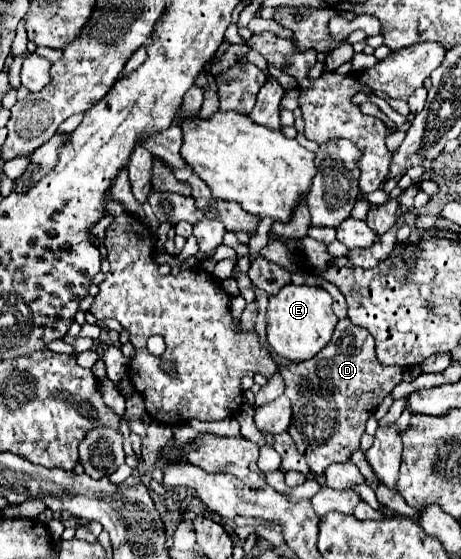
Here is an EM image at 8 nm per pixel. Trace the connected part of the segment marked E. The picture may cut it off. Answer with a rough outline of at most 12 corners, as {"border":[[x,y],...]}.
{"border":[[319,286],[269,296],[267,342],[291,360],[313,358],[337,324]]}

